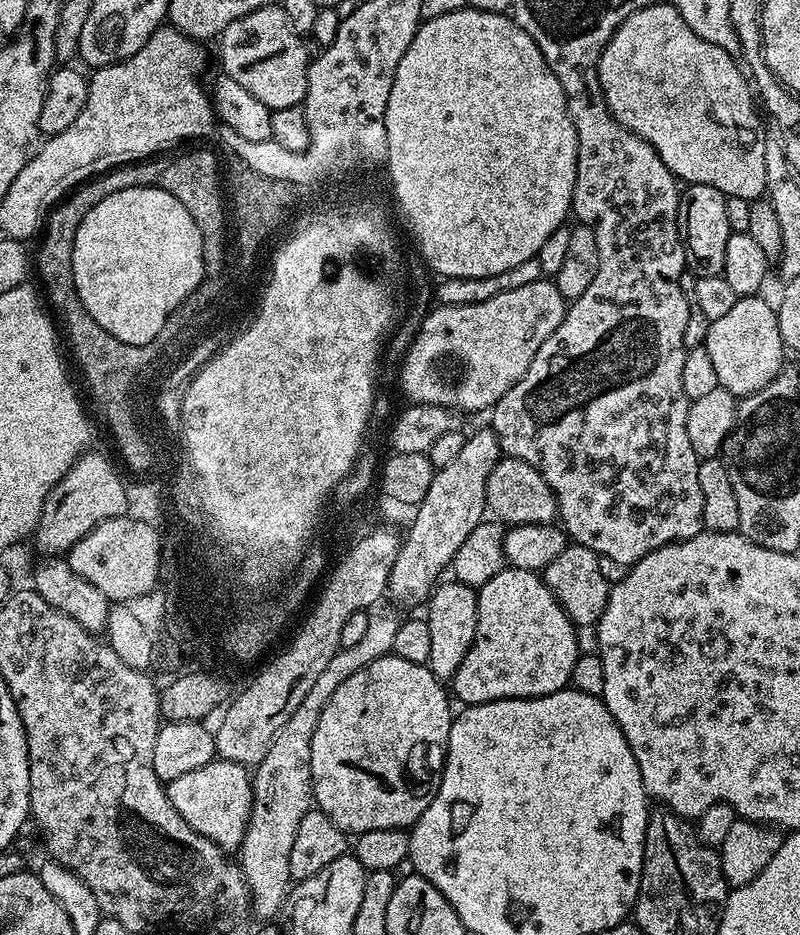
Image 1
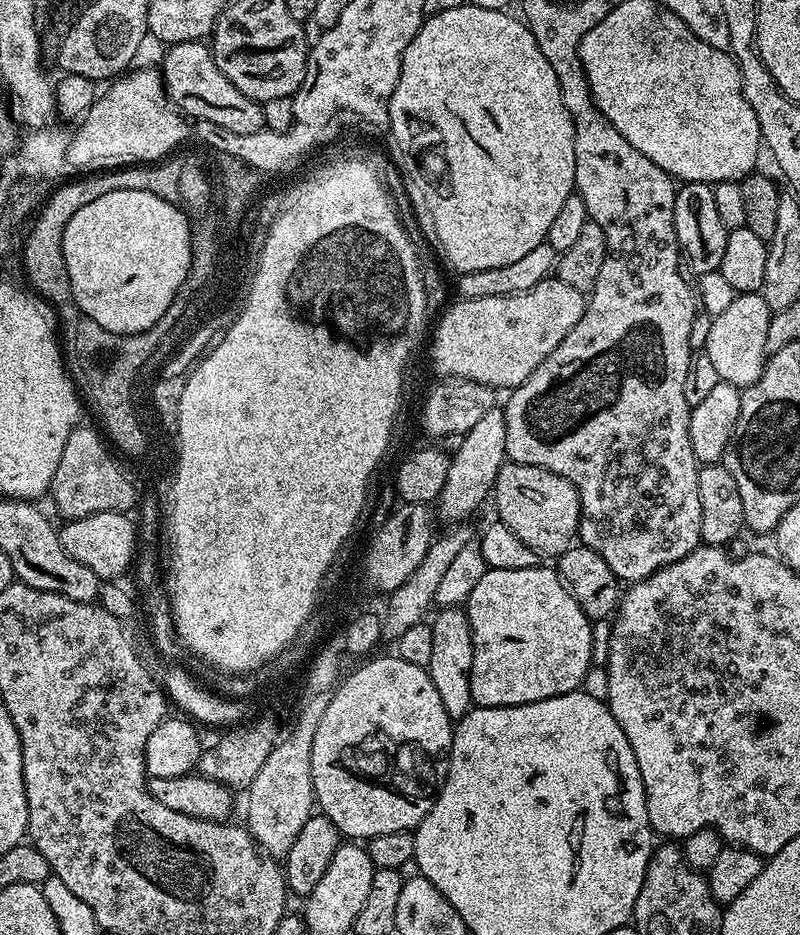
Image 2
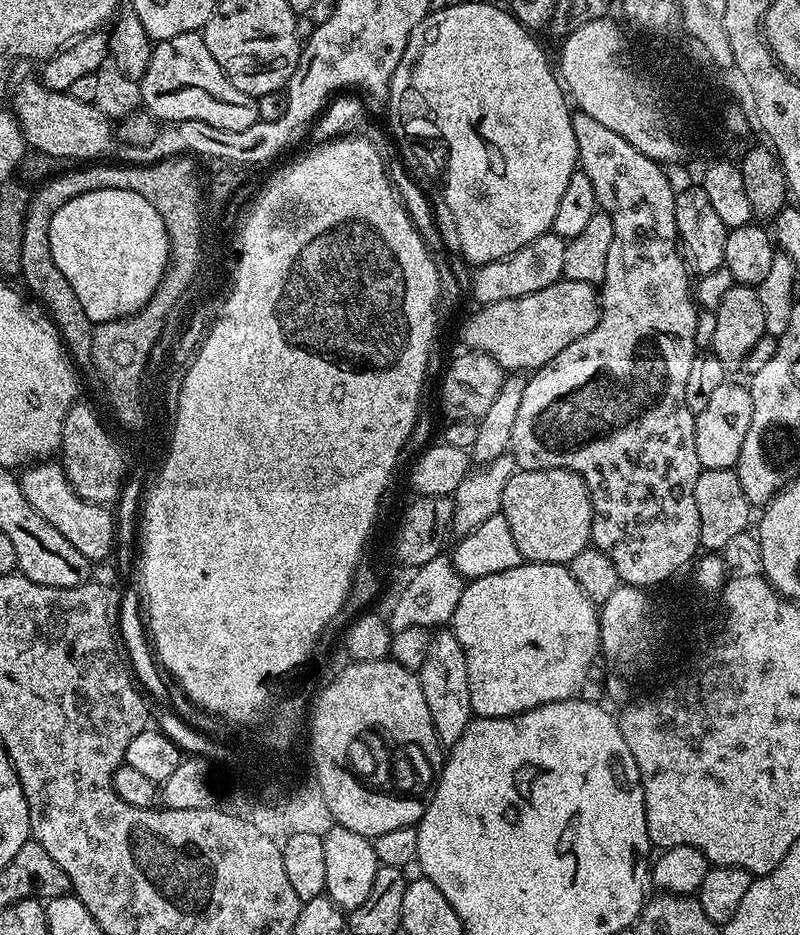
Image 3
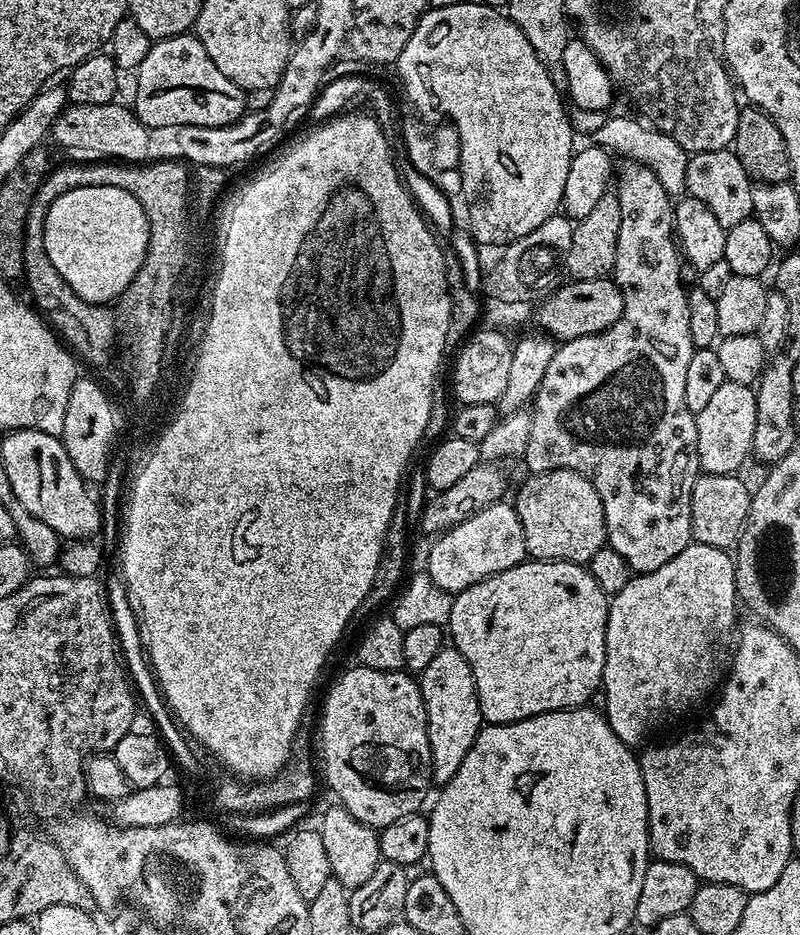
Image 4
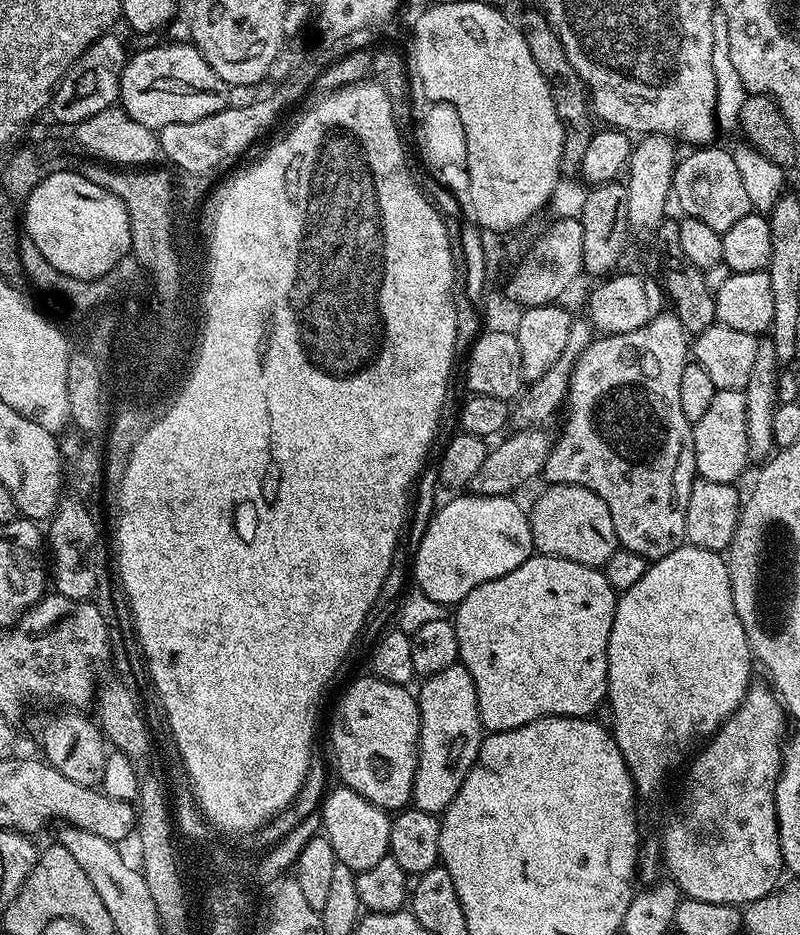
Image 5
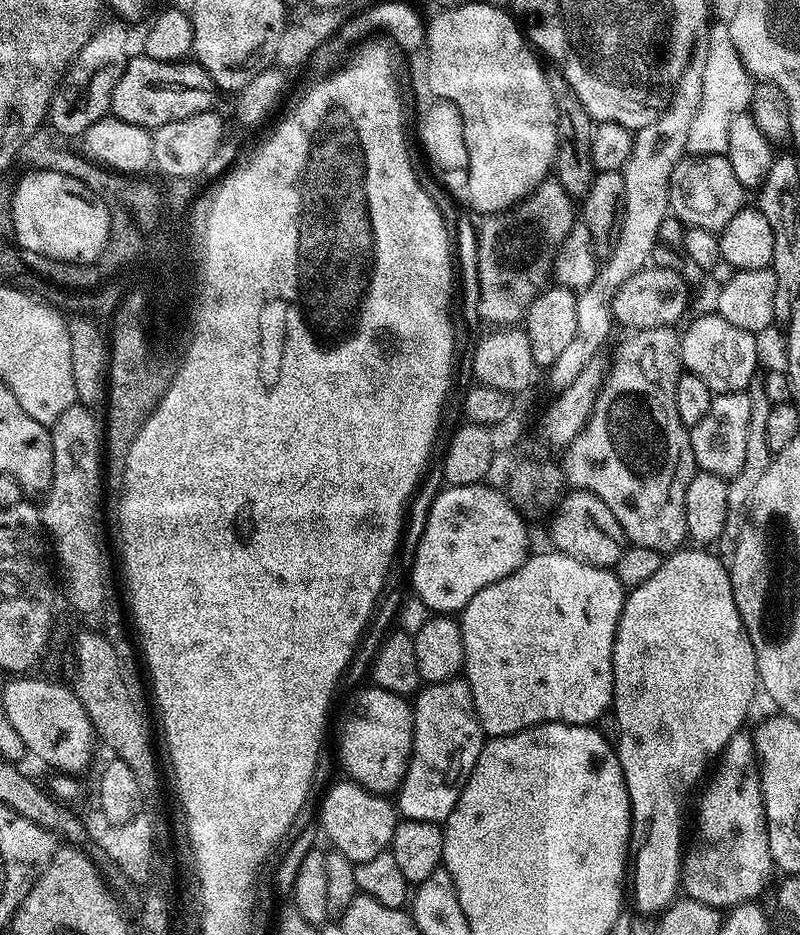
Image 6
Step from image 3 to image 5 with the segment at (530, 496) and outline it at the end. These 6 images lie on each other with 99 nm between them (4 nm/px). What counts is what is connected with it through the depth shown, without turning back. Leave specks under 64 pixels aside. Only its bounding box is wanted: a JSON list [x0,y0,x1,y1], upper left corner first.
[530,484,618,569]

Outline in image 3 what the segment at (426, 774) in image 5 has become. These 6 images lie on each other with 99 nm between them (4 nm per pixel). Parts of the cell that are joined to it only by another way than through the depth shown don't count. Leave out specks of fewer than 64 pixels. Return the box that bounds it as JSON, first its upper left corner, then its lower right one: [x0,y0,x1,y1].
[418,630,474,745]

